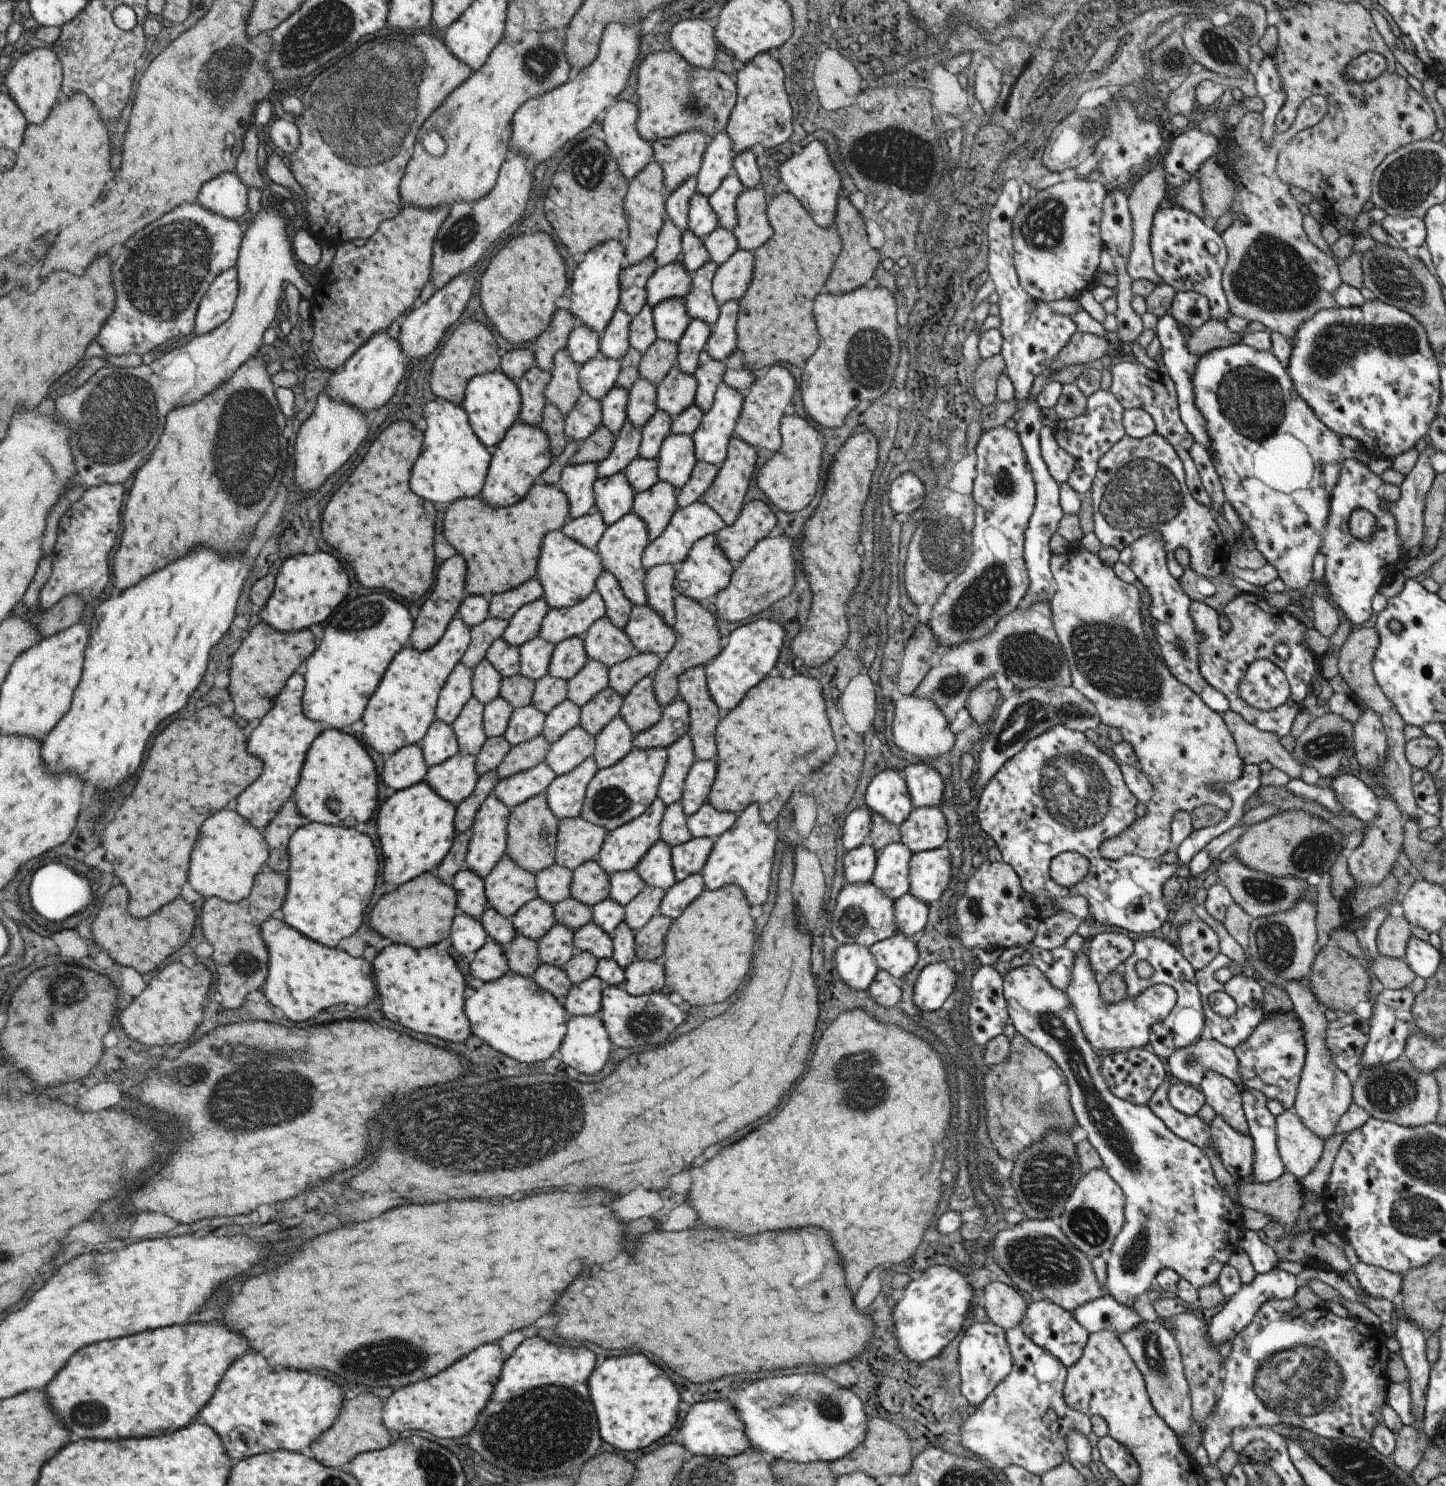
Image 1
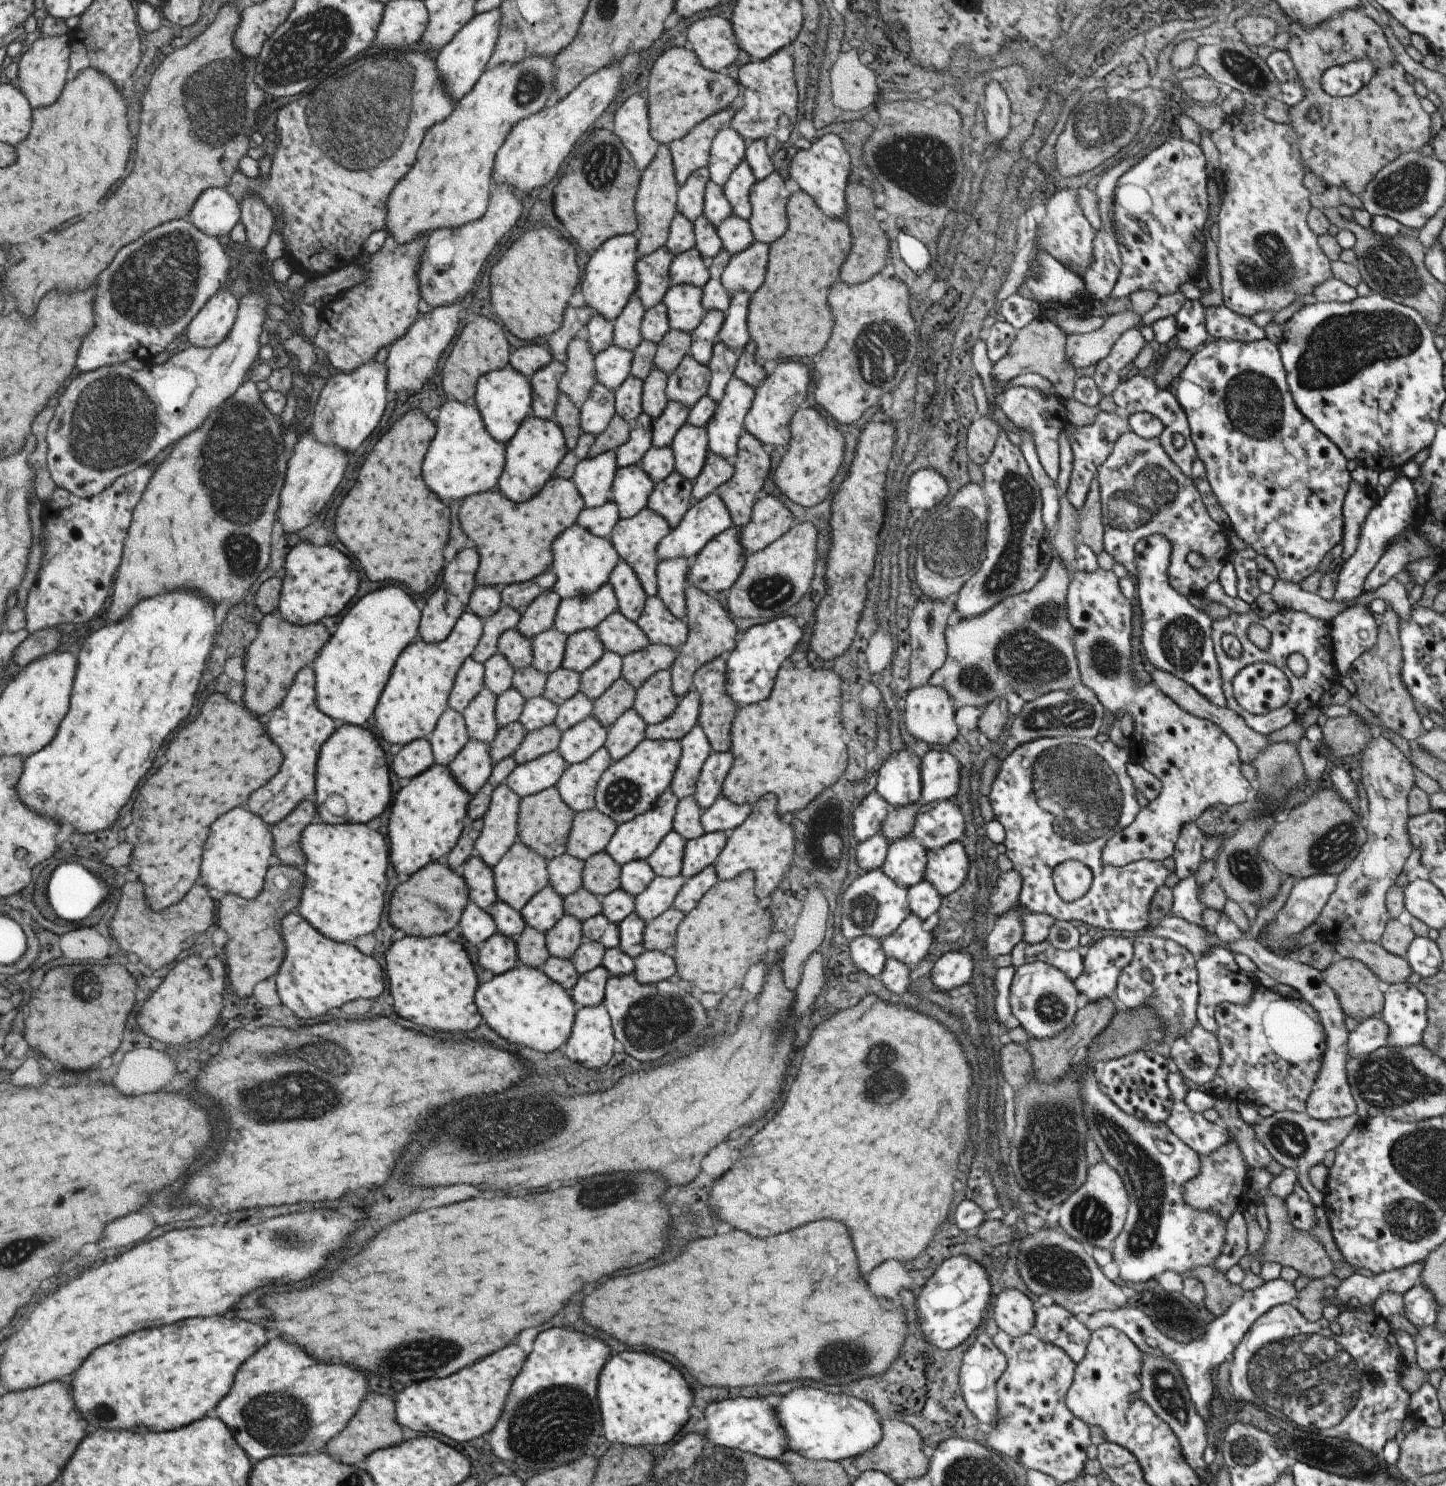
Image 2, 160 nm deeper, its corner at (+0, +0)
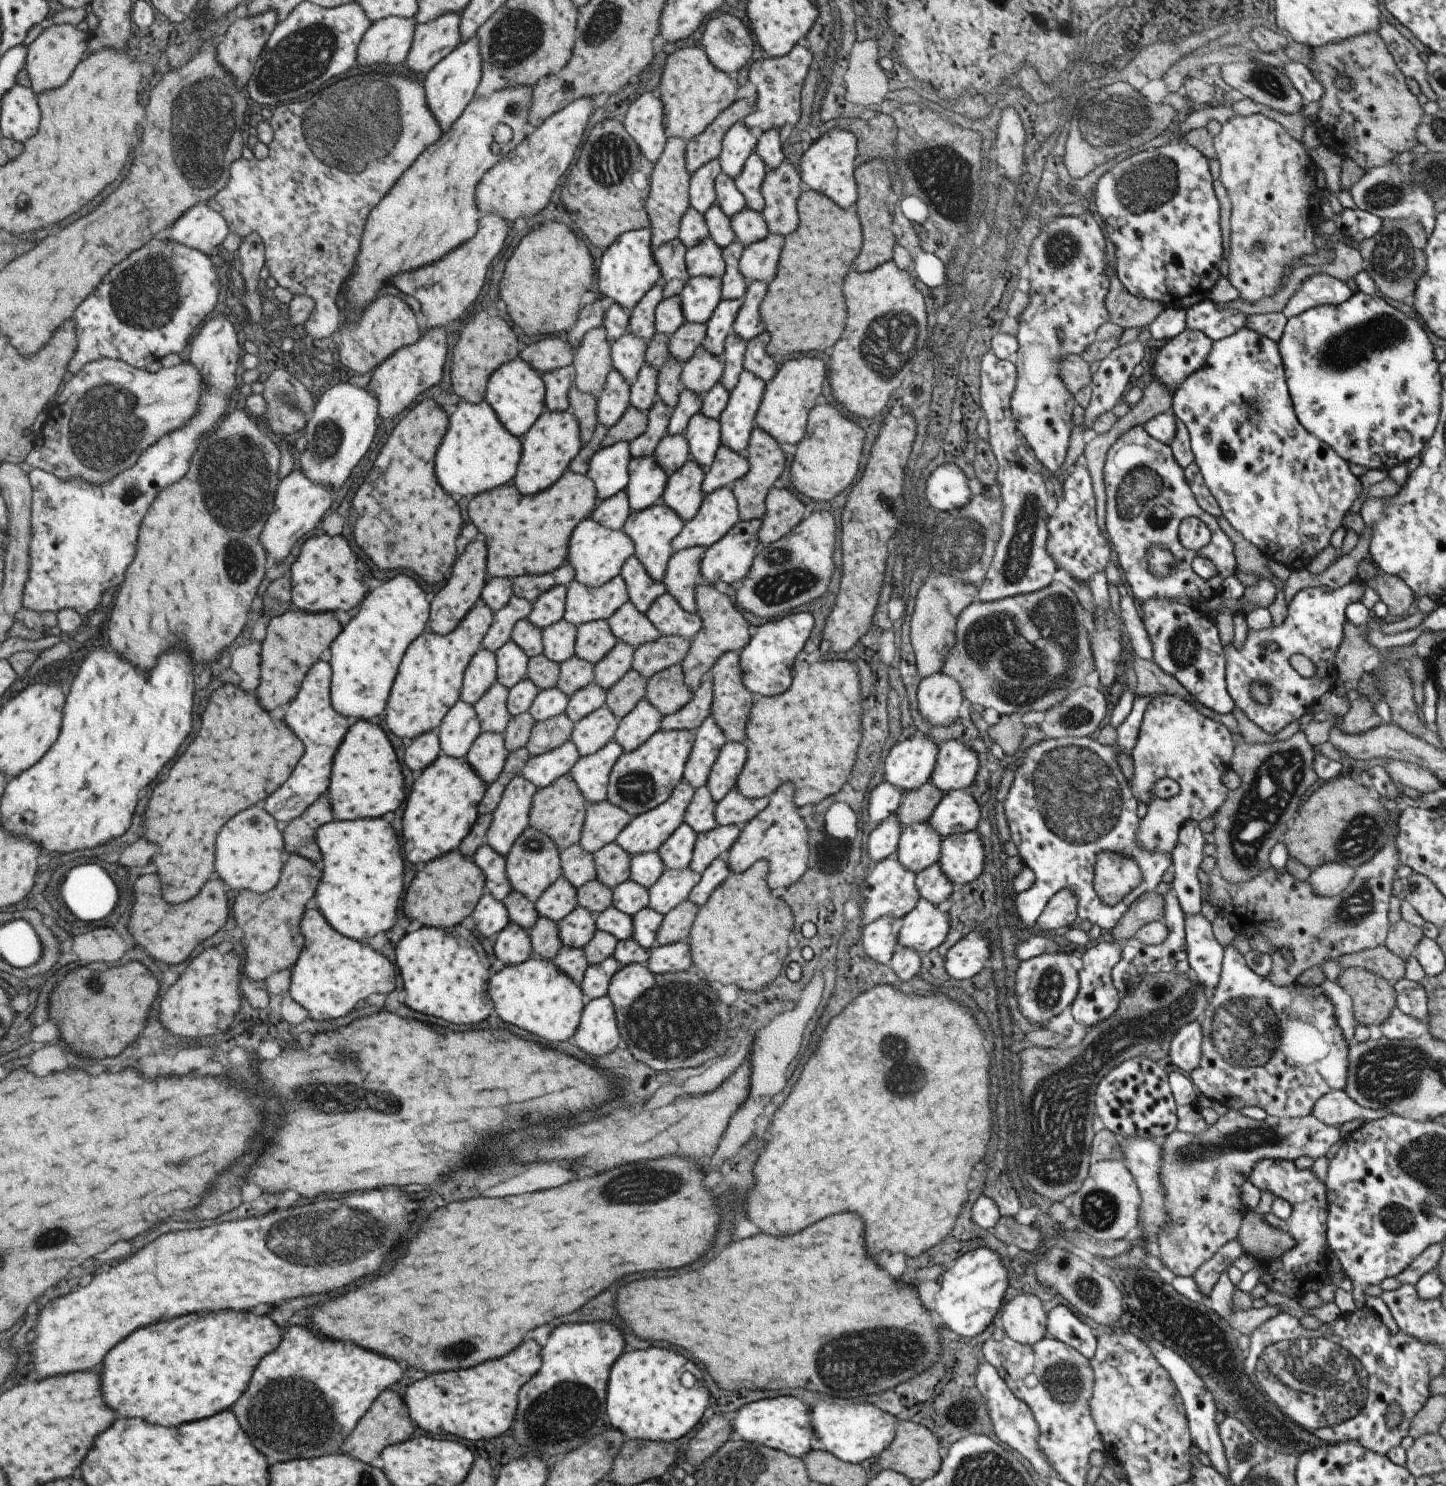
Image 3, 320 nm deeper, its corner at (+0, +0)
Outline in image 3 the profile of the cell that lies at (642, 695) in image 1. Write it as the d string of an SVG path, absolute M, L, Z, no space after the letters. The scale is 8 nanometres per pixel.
M675 664L646 680L644 699L664 717L689 702L692 692L683 682L680 664Z

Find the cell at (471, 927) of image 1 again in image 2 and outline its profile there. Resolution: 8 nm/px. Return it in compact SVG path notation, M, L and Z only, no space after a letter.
M471 901L464 906L458 925L462 938L473 946L483 944L497 931L491 915Z

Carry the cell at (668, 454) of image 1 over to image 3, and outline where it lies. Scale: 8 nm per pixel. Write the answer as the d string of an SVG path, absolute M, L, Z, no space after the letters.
M695 413L683 432L688 444L689 457L703 472L707 472L720 442L720 424L717 419Z

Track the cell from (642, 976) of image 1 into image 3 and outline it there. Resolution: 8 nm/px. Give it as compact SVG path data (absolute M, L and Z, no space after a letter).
M674 942L671 944L651 947L645 962L651 974L673 974L691 968L691 956L687 942Z

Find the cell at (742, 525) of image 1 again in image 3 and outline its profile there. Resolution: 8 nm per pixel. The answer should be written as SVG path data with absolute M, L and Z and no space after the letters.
M771 487L764 503L765 512L757 532L759 546L767 546L790 533L807 514L804 504L785 488Z

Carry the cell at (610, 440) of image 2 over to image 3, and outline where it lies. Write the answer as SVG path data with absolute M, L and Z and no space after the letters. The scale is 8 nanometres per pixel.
M629 405L621 418L613 425L608 427L601 447L608 447L619 441L627 441L628 443L640 434L646 431L647 412L637 410L634 406Z

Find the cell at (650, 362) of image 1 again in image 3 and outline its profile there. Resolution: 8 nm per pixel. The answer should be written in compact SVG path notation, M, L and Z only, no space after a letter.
M685 321L669 335L667 350L669 356L684 363L701 344L706 331L706 323Z

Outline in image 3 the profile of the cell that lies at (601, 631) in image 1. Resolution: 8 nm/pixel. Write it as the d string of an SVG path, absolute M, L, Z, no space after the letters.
M629 601L619 606L606 622L616 642L625 642L634 649L660 638L660 634L651 626L651 622L645 618L645 613L639 614Z

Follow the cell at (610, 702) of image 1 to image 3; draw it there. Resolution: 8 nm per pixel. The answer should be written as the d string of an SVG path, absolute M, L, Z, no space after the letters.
M630 669L616 684L605 691L604 705L616 719L626 716L644 699L645 678L641 678L635 670Z

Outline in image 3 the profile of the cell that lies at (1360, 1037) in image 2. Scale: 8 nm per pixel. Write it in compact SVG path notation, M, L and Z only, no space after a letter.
M1393 1009L1384 1022L1377 1024L1380 1036L1389 1040L1415 1039L1427 1034L1427 1021L1415 1020L1411 1016L1403 1016L1399 1010Z

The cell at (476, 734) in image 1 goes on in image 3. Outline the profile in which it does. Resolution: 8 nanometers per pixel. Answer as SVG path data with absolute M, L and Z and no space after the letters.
M494 682L473 706L480 732L501 733L509 721L509 714L505 710L507 688L499 682Z

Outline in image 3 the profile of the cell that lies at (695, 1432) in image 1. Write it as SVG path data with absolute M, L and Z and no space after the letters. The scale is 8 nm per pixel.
M780 1396L770 1399L759 1399L746 1404L735 1411L735 1418L730 1421L734 1430L733 1436L744 1441L763 1445L792 1457L802 1458L812 1448L814 1432L810 1421L810 1406L806 1406L793 1396Z

